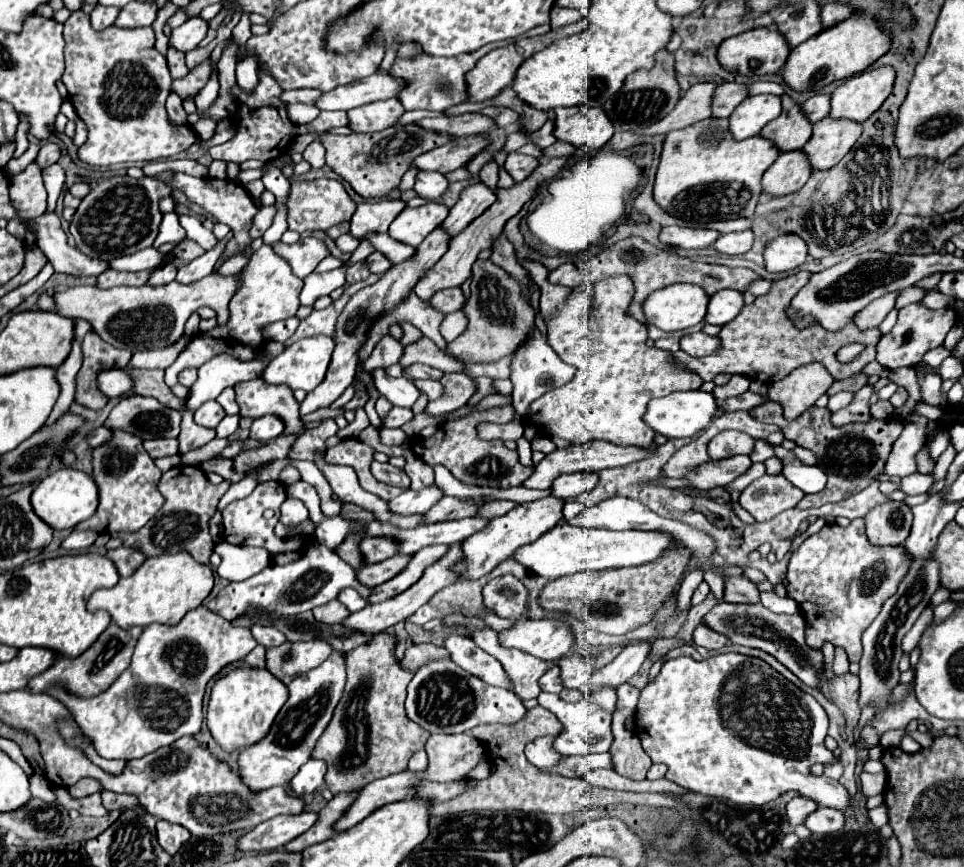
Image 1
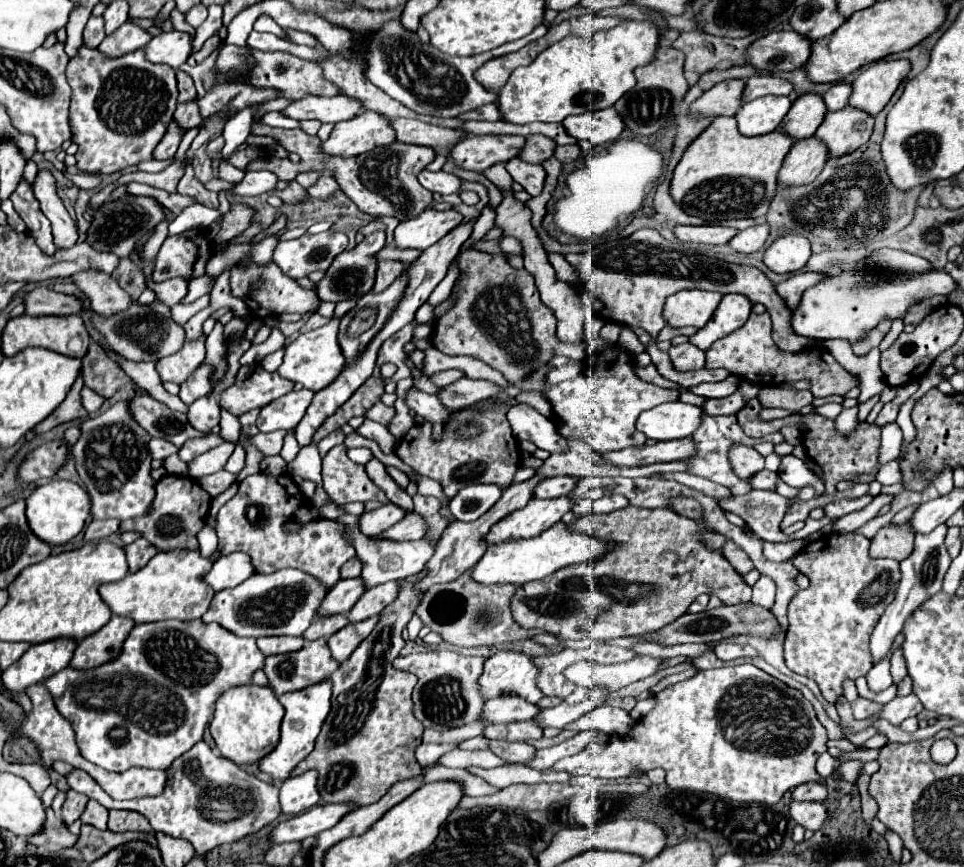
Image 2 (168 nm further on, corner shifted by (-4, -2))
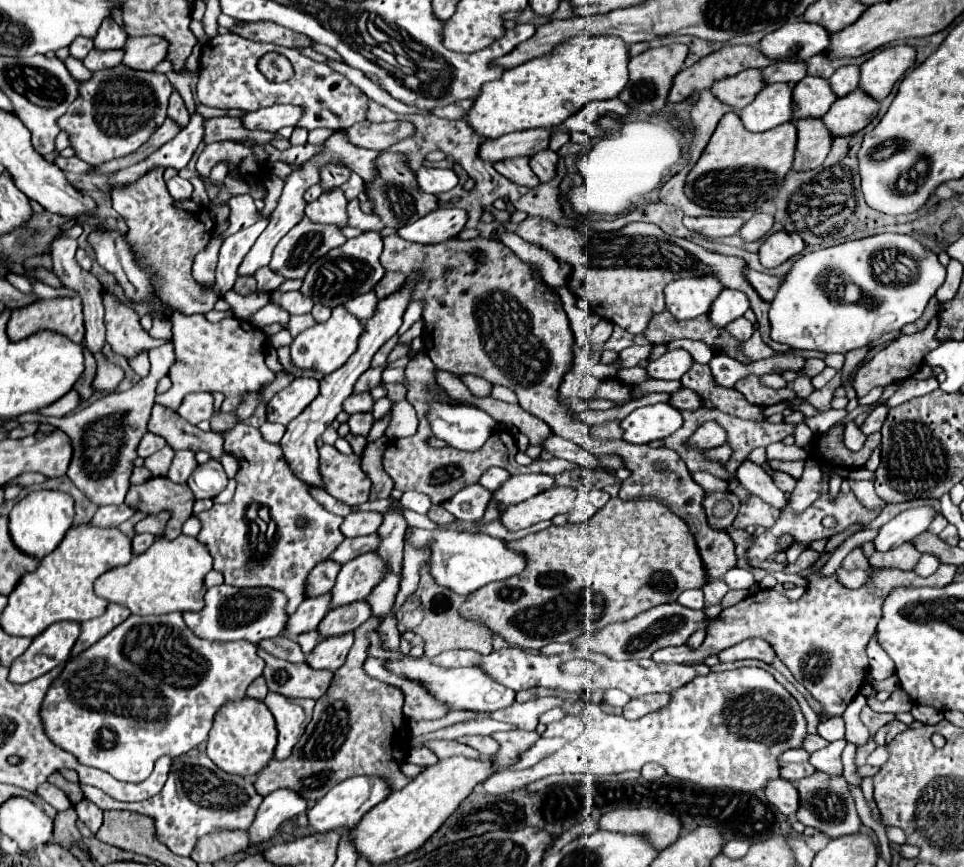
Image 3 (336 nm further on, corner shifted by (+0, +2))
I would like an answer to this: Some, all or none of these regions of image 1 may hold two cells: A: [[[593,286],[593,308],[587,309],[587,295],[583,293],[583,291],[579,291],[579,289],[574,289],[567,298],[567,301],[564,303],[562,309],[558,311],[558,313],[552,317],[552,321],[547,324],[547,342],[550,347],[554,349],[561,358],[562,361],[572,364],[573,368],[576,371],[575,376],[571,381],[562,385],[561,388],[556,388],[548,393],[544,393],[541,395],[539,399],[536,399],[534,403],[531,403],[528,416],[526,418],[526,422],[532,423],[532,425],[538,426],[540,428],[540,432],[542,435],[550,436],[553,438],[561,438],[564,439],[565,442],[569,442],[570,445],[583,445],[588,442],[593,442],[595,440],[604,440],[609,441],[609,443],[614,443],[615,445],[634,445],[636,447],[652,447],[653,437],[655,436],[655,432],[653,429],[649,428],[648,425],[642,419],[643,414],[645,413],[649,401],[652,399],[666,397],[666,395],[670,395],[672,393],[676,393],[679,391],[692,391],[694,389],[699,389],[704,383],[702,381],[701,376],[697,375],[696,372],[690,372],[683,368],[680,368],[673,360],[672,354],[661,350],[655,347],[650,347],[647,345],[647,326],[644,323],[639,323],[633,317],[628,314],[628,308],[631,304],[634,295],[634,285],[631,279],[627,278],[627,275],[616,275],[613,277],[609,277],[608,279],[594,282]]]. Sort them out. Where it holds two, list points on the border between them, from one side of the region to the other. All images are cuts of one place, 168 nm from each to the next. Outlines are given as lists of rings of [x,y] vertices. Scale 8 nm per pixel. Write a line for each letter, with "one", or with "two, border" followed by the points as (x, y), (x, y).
A: one

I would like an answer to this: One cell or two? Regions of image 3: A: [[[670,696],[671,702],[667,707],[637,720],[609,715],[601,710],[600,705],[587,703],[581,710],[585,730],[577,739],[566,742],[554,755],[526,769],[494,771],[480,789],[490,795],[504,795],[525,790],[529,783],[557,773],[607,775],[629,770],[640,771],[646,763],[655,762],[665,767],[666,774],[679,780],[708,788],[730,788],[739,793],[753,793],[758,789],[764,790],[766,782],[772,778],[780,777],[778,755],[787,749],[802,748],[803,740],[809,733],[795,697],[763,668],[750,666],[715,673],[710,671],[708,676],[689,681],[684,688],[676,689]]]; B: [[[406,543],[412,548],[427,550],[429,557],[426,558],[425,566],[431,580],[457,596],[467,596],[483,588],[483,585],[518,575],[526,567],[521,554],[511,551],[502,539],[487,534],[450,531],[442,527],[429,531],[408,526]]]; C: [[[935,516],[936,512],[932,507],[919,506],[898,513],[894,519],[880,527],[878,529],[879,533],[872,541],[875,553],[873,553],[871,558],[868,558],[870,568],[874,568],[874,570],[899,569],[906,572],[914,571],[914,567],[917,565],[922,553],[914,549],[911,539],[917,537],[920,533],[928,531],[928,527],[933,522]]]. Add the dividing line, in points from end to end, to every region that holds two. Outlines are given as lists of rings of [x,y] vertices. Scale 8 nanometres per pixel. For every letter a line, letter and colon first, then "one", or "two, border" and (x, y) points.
A: one
B: one
C: two, border (910, 542), (905, 542), (887, 551), (875, 551)

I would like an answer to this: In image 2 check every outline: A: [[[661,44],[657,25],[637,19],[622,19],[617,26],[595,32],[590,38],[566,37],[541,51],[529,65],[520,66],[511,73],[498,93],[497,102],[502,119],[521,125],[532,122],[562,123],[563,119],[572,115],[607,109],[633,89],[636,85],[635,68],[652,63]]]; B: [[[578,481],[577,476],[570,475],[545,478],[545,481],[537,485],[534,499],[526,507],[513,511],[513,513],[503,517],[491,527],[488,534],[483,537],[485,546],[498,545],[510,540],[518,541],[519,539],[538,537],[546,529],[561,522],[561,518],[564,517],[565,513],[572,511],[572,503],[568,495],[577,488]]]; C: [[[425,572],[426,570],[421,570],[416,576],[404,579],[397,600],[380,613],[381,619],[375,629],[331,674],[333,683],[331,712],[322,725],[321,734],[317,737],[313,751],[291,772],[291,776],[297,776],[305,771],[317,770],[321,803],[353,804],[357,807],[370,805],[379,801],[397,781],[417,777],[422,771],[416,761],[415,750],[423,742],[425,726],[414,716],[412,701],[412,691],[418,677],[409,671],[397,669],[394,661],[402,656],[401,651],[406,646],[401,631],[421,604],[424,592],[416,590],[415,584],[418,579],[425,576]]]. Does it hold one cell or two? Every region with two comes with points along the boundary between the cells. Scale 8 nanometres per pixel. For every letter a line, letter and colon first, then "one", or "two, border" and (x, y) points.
A: one
B: two, border (567, 496), (550, 498), (534, 498)
C: one

